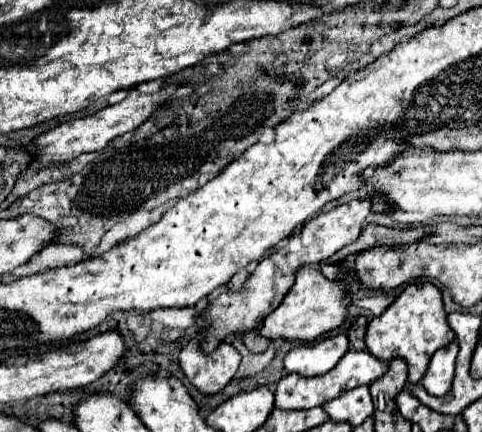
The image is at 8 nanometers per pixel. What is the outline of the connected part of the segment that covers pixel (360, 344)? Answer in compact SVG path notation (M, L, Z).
M358 316L354 322L352 322L352 326L348 328L348 340L350 340L350 346L354 348L354 350L364 350L364 334L366 334L366 324L368 324L368 320L364 318L364 316Z

